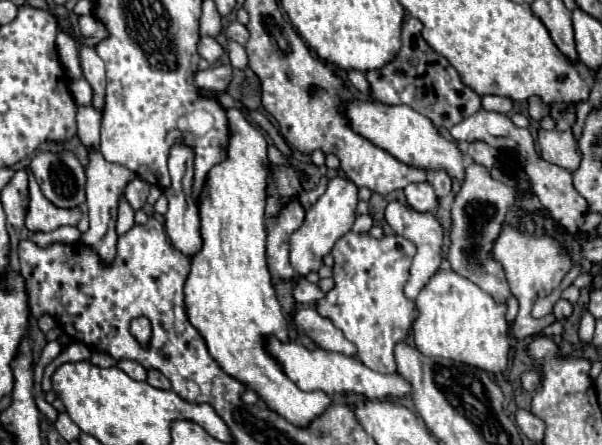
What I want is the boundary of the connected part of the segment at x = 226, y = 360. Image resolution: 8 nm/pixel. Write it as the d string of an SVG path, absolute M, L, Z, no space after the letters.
M228 109L228 153L226 159L214 165L208 171L204 189L200 193L200 235L202 249L190 257L190 273L184 283L184 301L186 315L192 327L204 337L210 355L218 361L218 365L232 375L234 379L246 383L248 389L256 391L270 409L282 415L292 425L308 425L318 413L322 413L330 405L330 397L322 391L306 393L292 383L282 367L266 353L264 335L276 335L280 341L288 341L286 337L286 317L282 313L282 305L278 301L276 289L272 285L272 275L266 265L266 225L264 225L264 205L266 205L266 173L268 173L268 143L264 135L246 119L246 115L238 109Z

